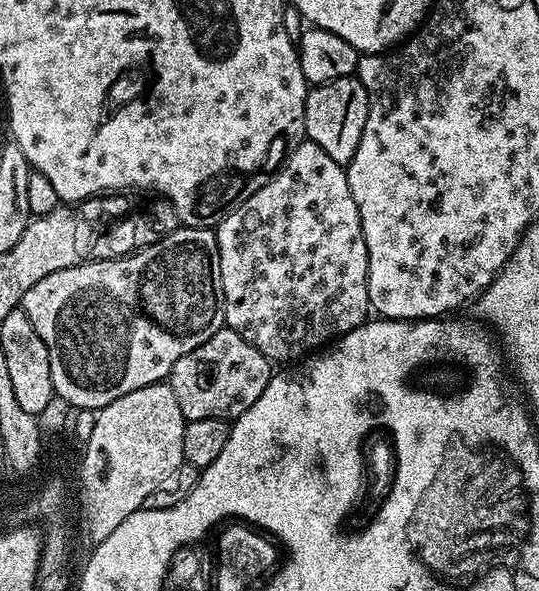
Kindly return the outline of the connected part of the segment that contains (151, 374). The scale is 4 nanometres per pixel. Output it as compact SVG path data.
M200 226L176 228L171 234L157 237L151 244L125 254L128 254L125 258L123 256L97 258L78 264L74 268L62 268L50 272L50 276L42 276L42 280L38 280L38 284L34 284L34 288L30 288L30 292L26 292L24 297L22 308L26 312L26 316L30 316L30 324L34 324L34 332L38 332L38 336L42 336L42 340L50 352L50 376L55 397L61 398L63 402L68 403L69 407L76 409L77 406L80 410L95 412L106 404L126 396L126 392L134 392L138 388L146 388L155 382L165 381L171 375L174 364L178 364L178 360L182 360L182 356L186 356L186 352L194 352L194 348L198 348L198 344L206 344L206 340L210 340L210 336L214 336L214 332L218 332L224 326L222 272L220 271L215 229L201 228Z

